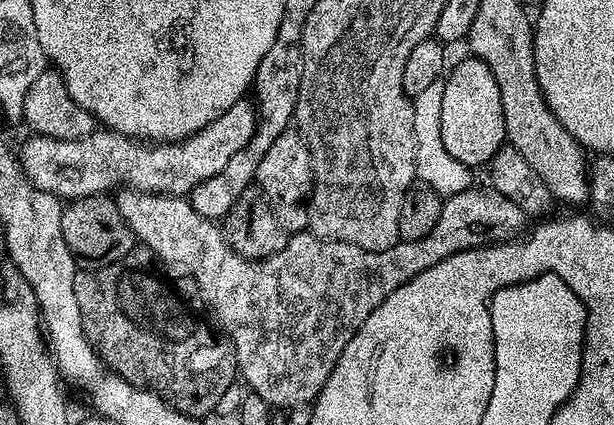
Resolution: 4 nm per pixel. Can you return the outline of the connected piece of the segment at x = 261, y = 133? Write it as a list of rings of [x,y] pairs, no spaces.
[[[260,95],[255,100],[257,128],[248,145],[239,149],[239,153],[235,153],[235,157],[231,157],[231,161],[227,161],[227,165],[223,165],[223,169],[215,173],[215,177],[207,177],[207,181],[195,185],[195,189],[187,196],[190,205],[200,215],[214,221],[224,220],[235,201],[239,201],[239,197],[247,188],[254,186],[259,161],[263,161],[263,153],[267,153],[267,149],[271,149],[271,144],[275,142],[275,137],[279,137],[279,133],[283,133],[293,123],[296,100],[294,95]]]

